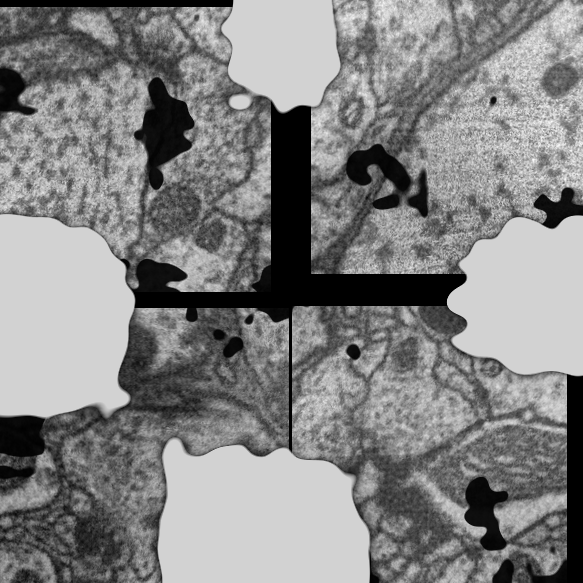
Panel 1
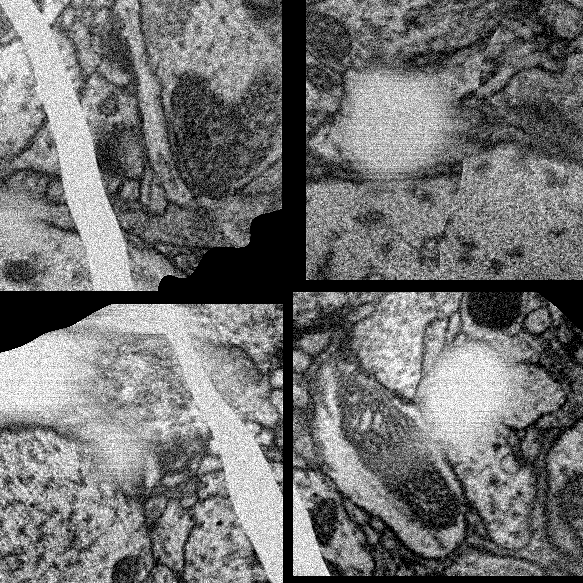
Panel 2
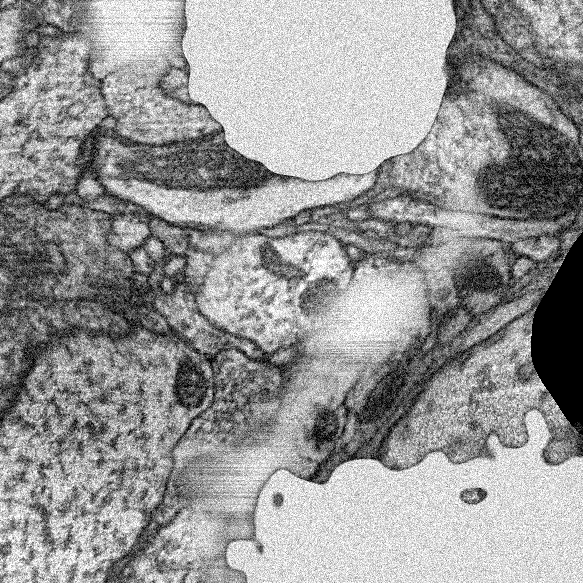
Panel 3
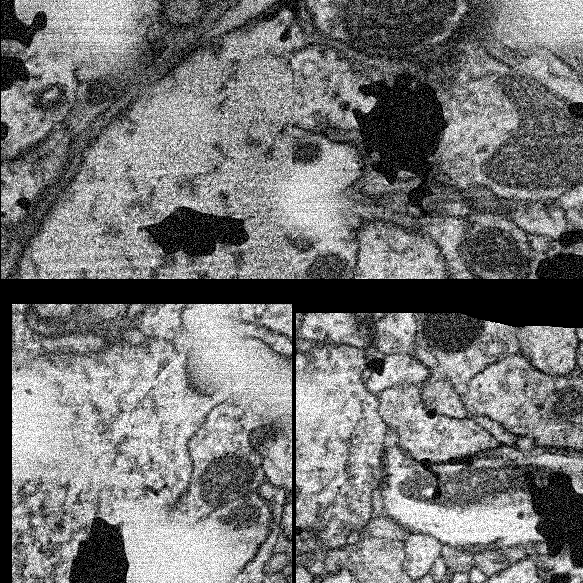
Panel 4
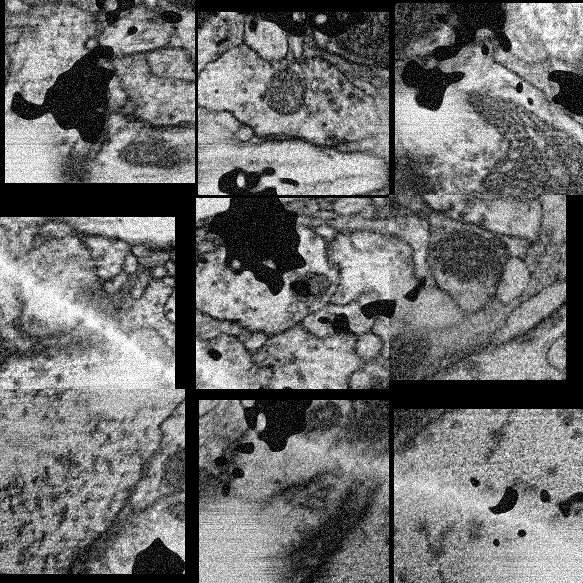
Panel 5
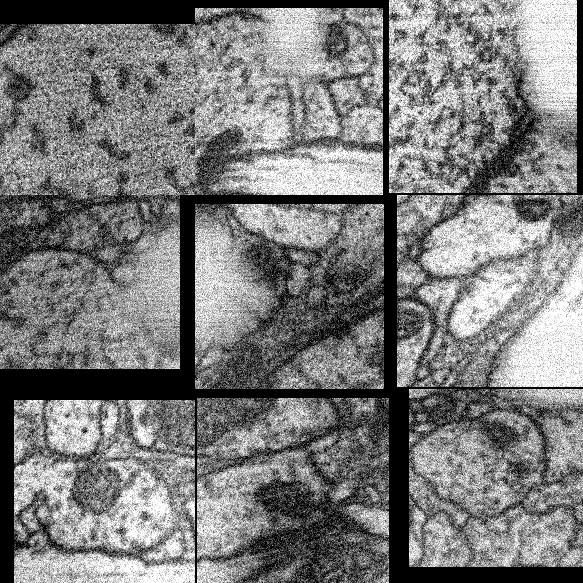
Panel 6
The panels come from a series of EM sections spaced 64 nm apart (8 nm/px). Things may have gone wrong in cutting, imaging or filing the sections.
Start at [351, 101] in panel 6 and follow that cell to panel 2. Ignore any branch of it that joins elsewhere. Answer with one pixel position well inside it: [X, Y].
[435, 334]

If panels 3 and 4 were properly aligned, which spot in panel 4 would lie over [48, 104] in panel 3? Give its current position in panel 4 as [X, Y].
[331, 423]

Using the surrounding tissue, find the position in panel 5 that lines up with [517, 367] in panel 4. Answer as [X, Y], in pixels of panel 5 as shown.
[245, 54]

